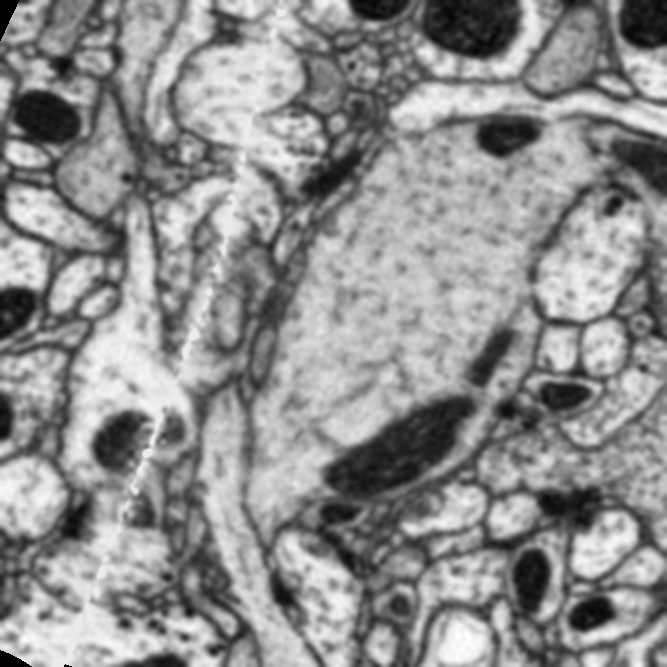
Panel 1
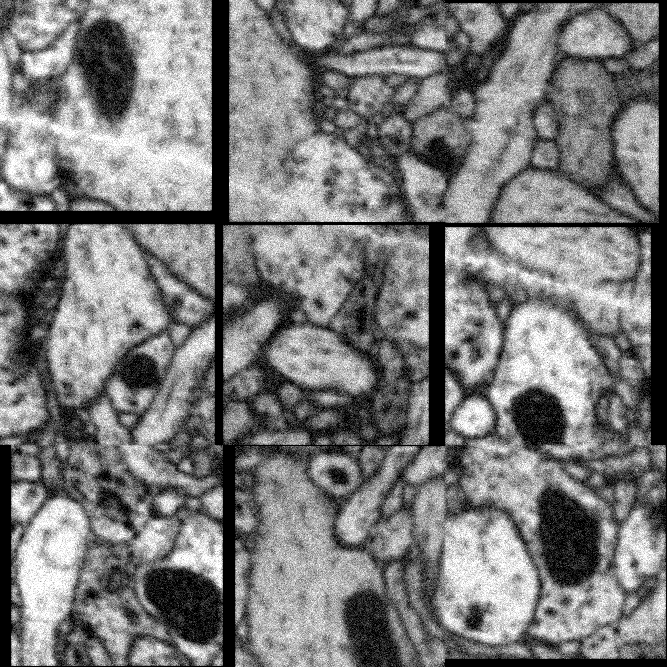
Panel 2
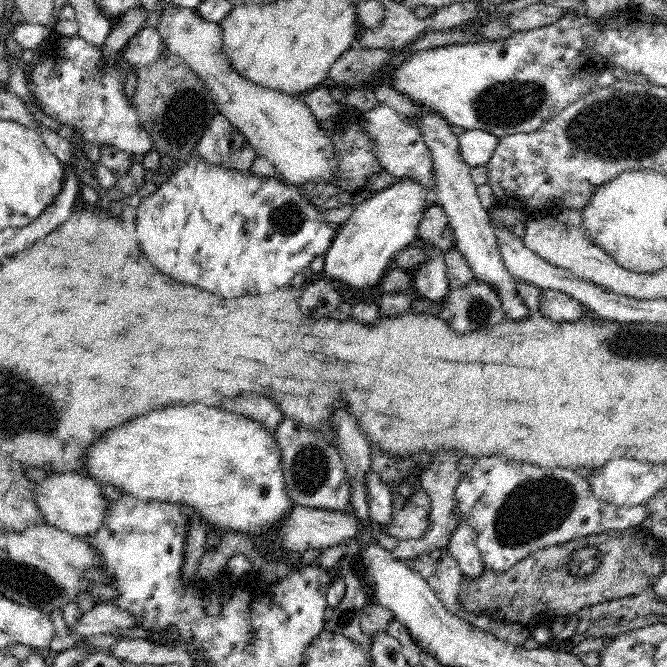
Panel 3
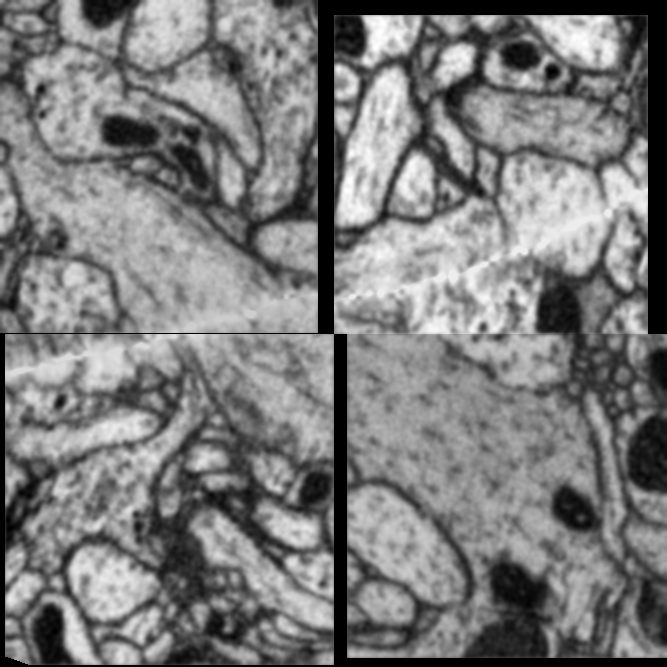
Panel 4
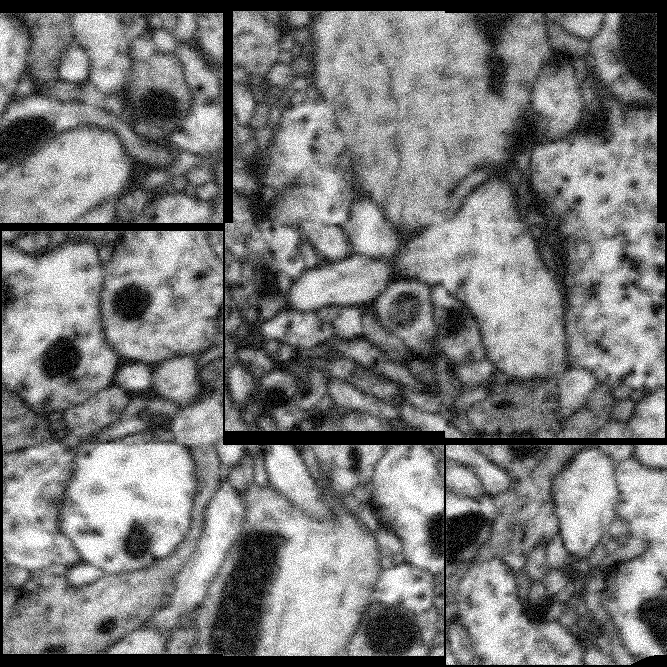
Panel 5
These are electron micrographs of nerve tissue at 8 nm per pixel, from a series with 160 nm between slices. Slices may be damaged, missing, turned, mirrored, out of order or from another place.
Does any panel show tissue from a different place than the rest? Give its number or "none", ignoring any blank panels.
none

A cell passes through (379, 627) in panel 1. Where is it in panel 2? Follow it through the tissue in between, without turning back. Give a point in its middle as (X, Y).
(148, 467)

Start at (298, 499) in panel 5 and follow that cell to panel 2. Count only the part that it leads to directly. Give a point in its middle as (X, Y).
(355, 517)

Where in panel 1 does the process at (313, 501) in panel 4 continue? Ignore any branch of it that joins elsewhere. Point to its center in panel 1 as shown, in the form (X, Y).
(563, 396)

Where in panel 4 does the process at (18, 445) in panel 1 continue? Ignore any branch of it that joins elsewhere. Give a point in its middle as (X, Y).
(257, 12)

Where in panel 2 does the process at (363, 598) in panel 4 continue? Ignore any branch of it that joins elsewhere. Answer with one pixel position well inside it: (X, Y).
(29, 166)

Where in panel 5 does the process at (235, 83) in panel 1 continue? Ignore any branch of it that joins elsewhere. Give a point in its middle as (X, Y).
(42, 196)

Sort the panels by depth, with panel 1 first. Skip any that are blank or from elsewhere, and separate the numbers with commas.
1, 4, 3, 2, 5

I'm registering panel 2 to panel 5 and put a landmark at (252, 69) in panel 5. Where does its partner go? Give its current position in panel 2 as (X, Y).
(373, 121)

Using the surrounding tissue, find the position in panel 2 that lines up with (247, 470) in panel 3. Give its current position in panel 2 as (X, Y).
(102, 314)

